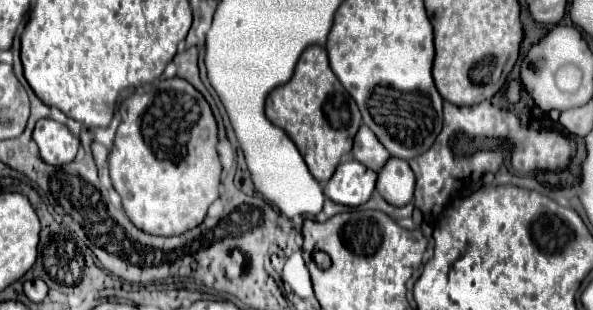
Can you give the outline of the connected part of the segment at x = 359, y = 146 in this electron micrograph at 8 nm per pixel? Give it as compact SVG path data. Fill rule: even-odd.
M362 125L354 135L352 155L356 161L360 161L372 171L380 171L386 159L390 157L390 153L384 149L384 145L376 139L376 135L366 125Z

